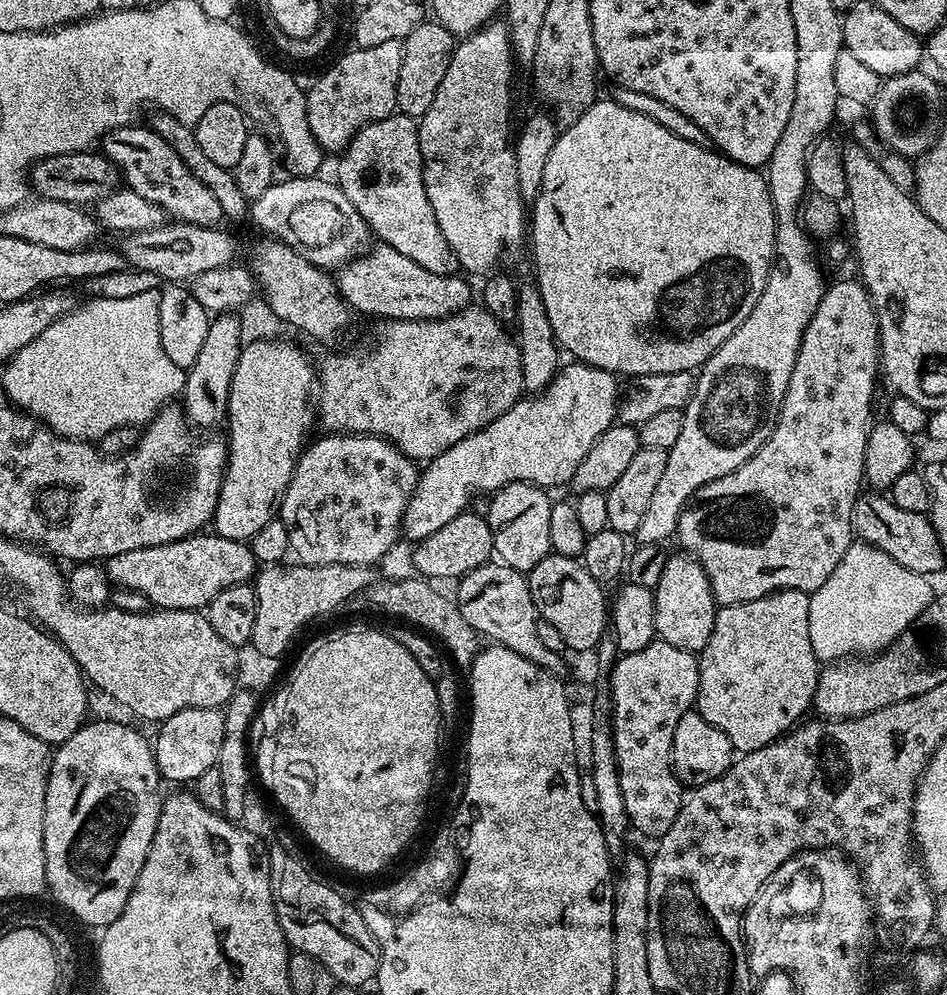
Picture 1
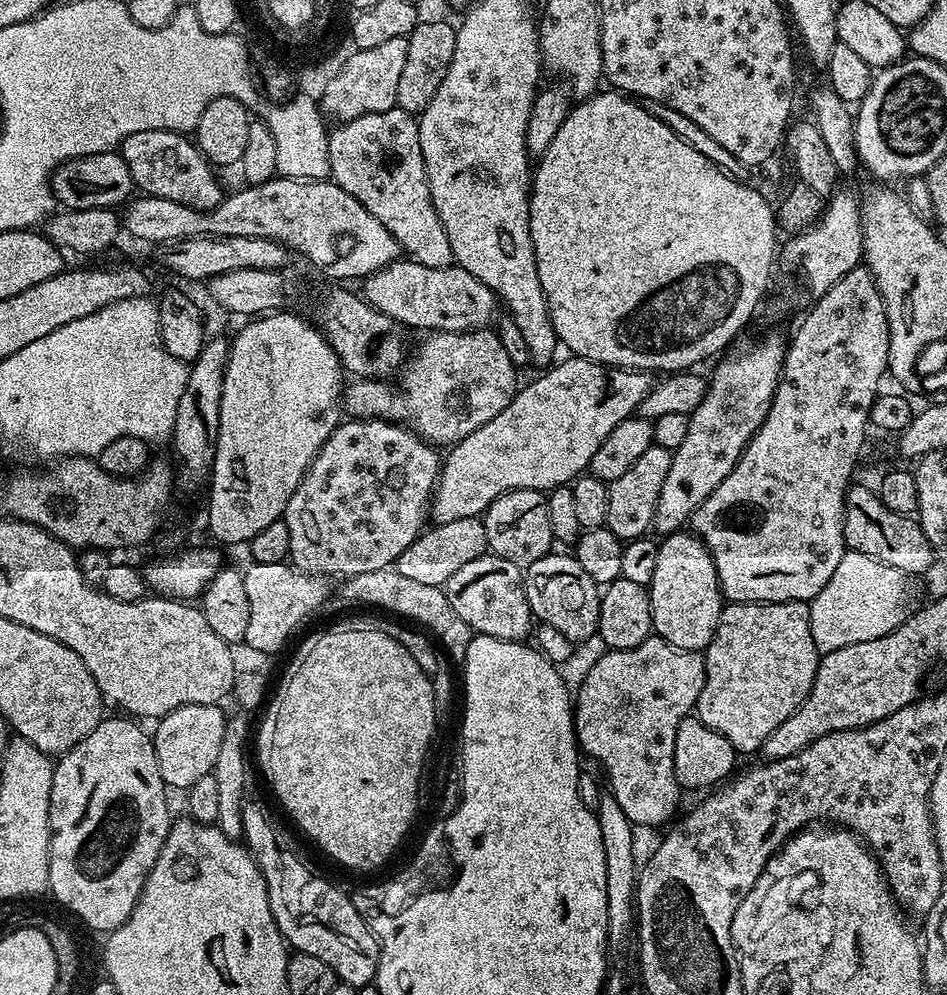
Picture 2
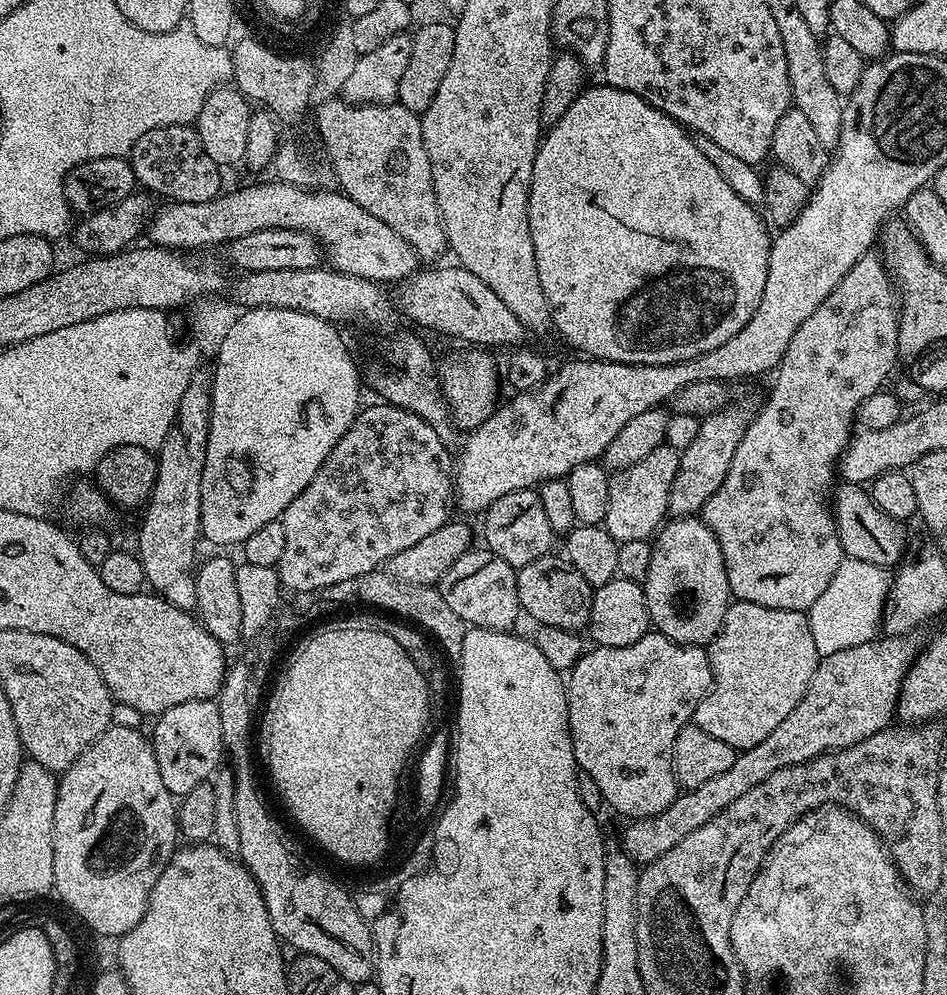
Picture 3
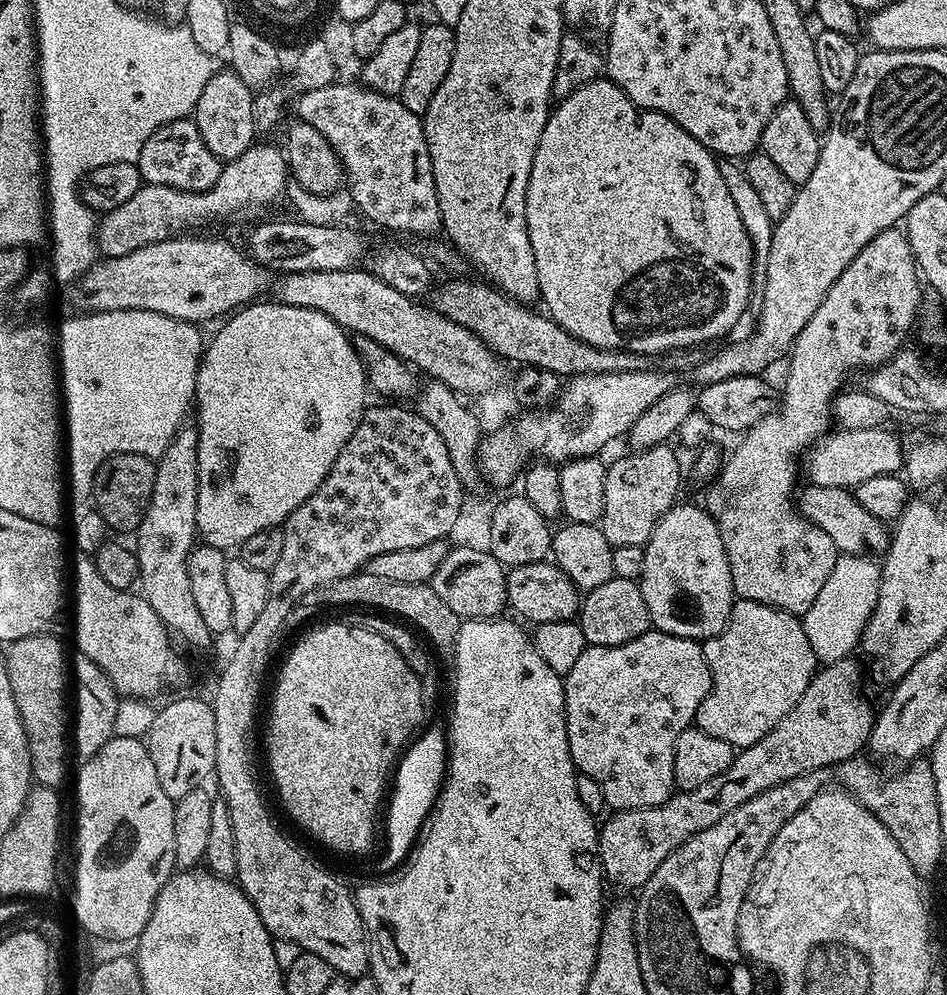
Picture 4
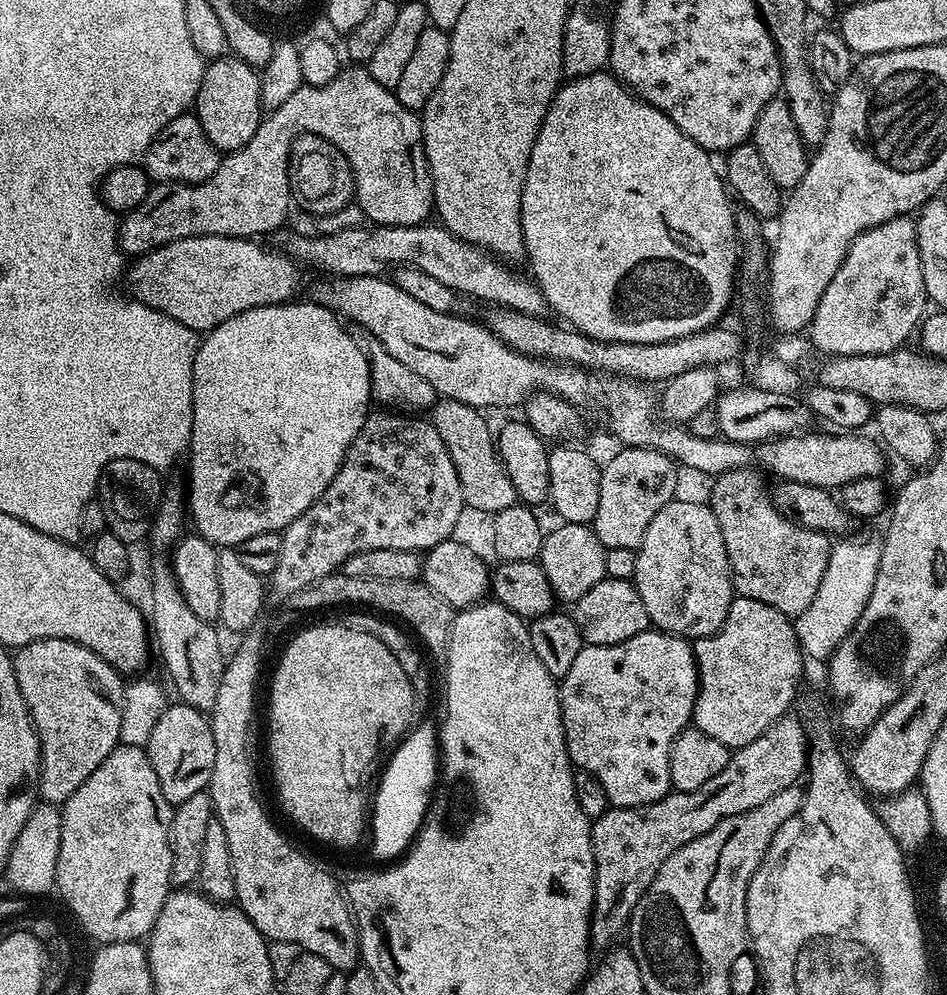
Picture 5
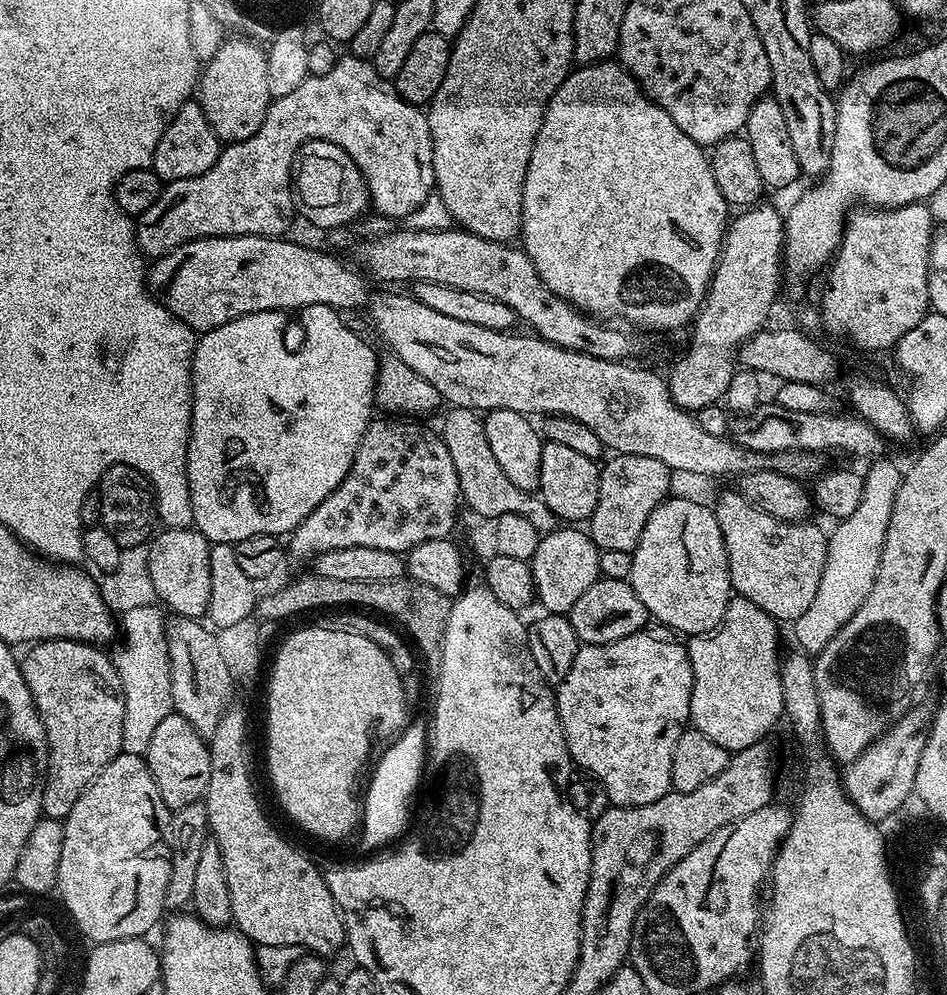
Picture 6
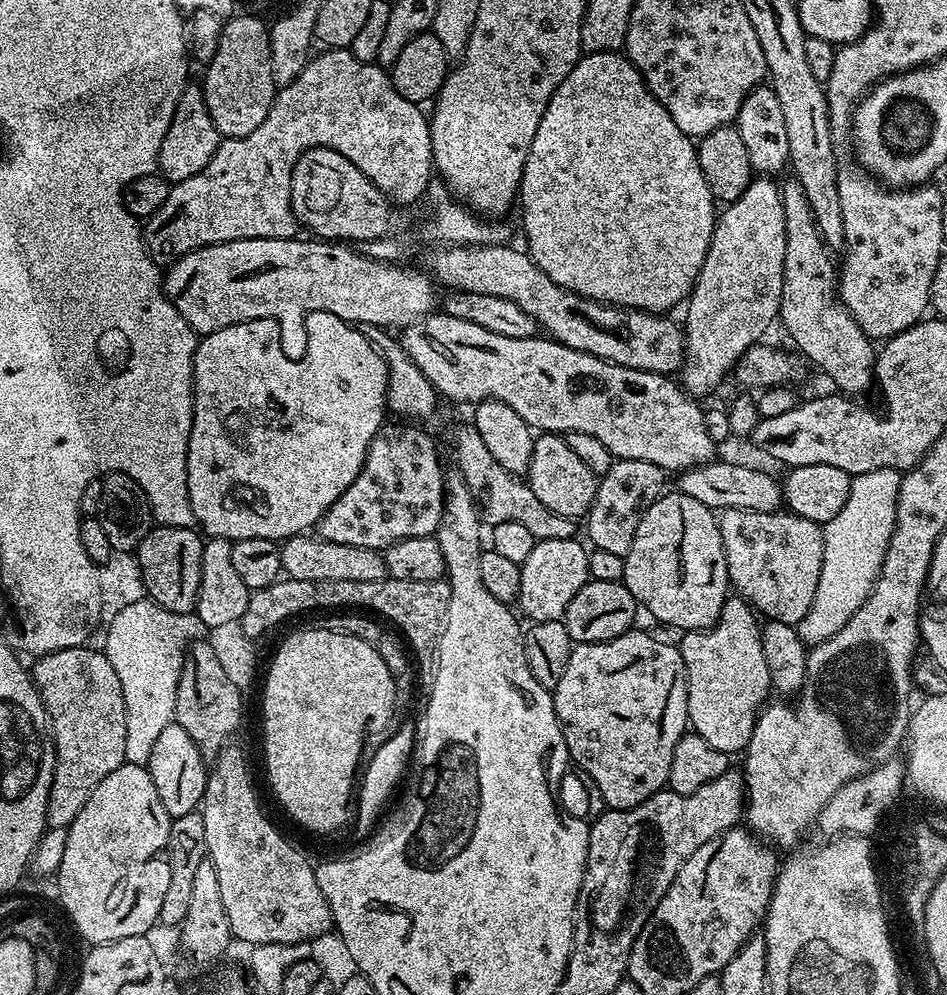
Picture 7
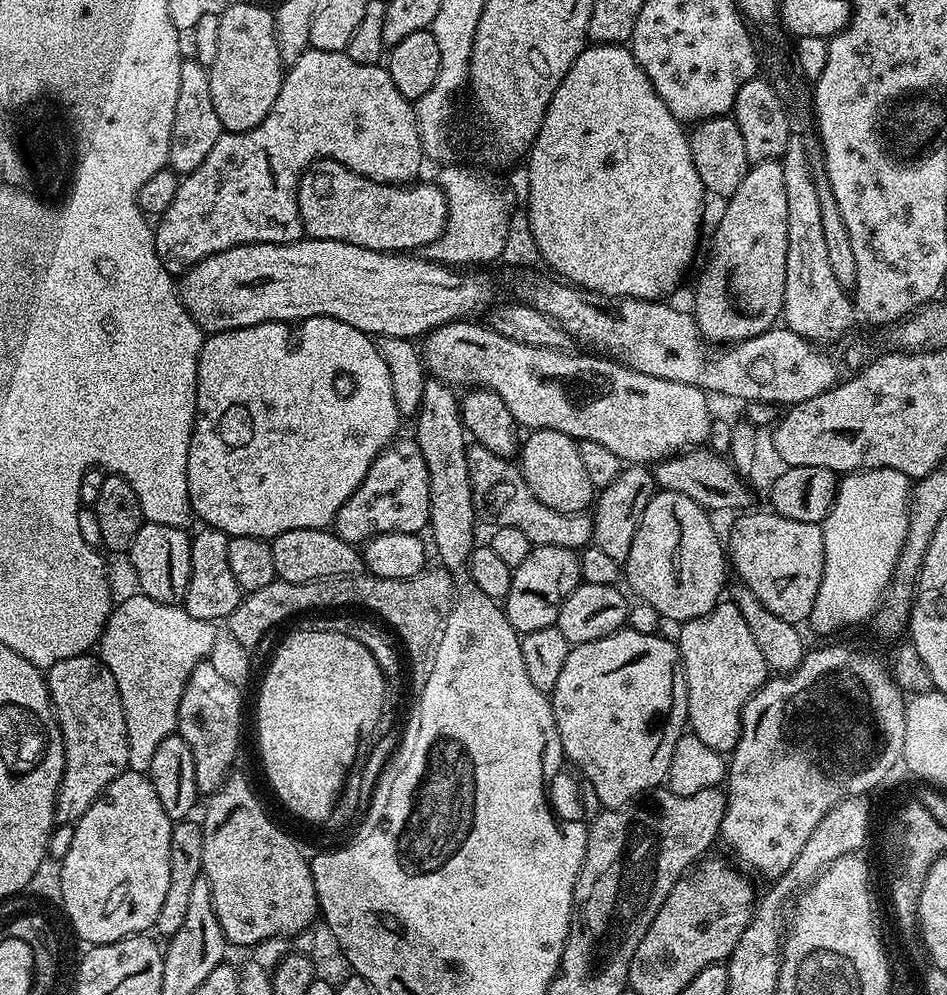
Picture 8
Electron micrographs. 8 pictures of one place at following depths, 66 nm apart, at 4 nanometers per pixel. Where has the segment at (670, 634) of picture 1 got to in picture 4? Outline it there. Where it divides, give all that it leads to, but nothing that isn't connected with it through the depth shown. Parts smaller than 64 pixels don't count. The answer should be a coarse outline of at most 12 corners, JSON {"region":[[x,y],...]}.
{"region":[[673,504],[643,545],[655,631],[703,642],[734,593],[722,534]]}

